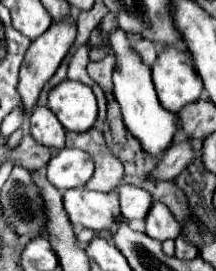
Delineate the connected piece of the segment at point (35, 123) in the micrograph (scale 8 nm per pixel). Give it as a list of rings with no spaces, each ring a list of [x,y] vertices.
[[[46,106],[34,108],[28,120],[30,120],[30,134],[34,136],[34,140],[38,140],[40,144],[46,144],[48,148],[54,148],[54,150],[64,148],[66,130],[50,108],[46,108]]]

